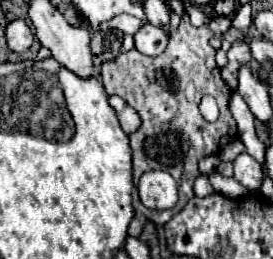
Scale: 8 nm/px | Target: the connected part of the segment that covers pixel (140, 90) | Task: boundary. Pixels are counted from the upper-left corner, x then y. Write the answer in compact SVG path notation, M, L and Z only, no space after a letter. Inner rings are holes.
M189 16L181 18L179 30L171 34L169 44L163 54L149 58L137 52L135 48L129 52L121 52L115 62L107 62L101 66L101 82L107 94L121 96L129 106L133 106L143 124L137 132L129 134L133 148L133 178L141 178L149 170L165 170L169 172L179 186L179 202L173 210L151 212L151 218L145 214L137 214L135 224L129 226L129 236L139 236L143 232L145 222L153 220L155 226L163 226L175 214L179 214L185 204L195 196L193 182L199 176L199 160L211 154L217 154L225 144L231 142L233 132L237 132L237 124L229 112L229 86L221 80L221 70L215 64L215 48L209 44L213 38L209 26L195 28L189 24ZM203 96L213 96L219 104L219 120L207 122L199 112L199 102ZM181 142L185 142L187 154L183 158L183 178L181 178Z

